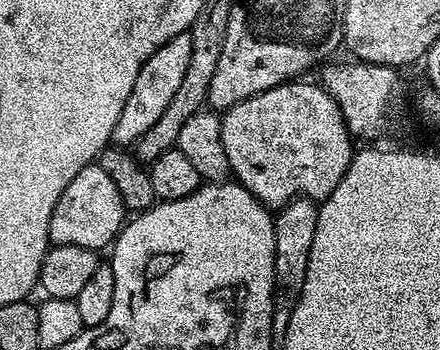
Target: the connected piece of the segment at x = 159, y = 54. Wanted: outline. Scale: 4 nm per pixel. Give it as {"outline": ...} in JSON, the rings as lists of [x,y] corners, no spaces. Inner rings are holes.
{"outline":[[[190,31],[177,34],[165,46],[161,46],[141,66],[141,74],[137,74],[137,82],[133,82],[133,90],[121,110],[121,118],[117,118],[117,126],[113,126],[111,144],[115,146],[133,146],[149,130],[149,126],[157,123],[157,118],[165,114],[169,102],[173,102],[173,94],[177,94],[181,81],[185,79],[185,70],[189,70],[189,58],[193,51]]]}

